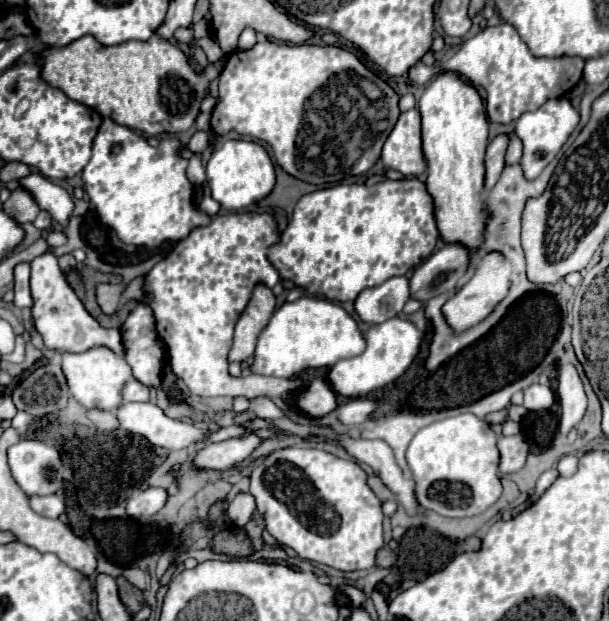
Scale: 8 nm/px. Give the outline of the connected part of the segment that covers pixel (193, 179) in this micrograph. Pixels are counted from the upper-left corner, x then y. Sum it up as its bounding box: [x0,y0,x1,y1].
[187,154,205,186]

